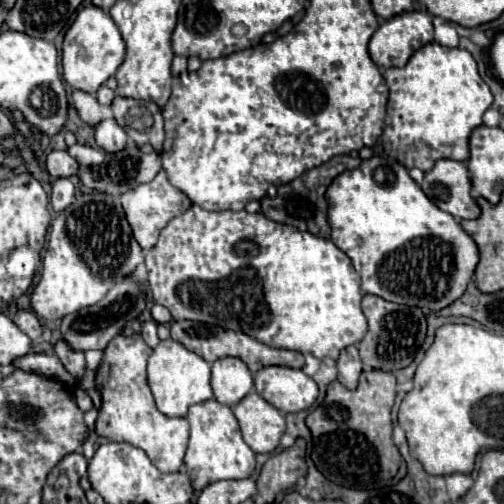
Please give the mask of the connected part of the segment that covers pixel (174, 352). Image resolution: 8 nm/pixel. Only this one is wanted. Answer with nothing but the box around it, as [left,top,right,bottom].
[148,338,214,416]

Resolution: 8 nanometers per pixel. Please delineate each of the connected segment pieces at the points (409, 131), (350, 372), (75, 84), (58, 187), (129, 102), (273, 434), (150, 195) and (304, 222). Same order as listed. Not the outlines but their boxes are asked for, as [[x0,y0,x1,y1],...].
[[382,42,492,172],[338,346,362,388],[62,6,126,94],[50,178,74,212],[110,96,166,152],[232,392,286,454],[120,170,192,252],[260,156,360,238]]

